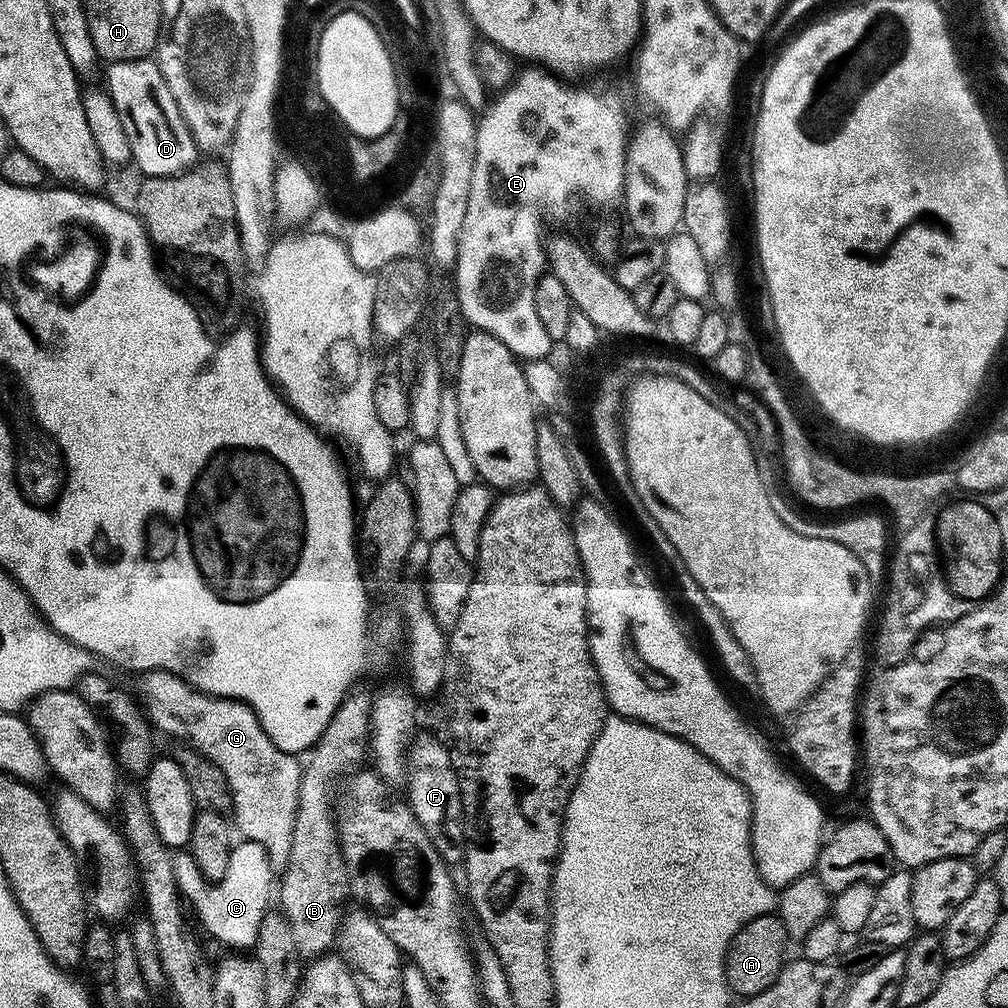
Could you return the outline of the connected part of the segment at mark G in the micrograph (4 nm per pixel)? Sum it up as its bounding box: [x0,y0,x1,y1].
[141,669,302,870]

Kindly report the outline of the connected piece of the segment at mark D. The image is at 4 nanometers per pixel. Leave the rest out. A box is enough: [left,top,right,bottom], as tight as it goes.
[104,57,200,176]

